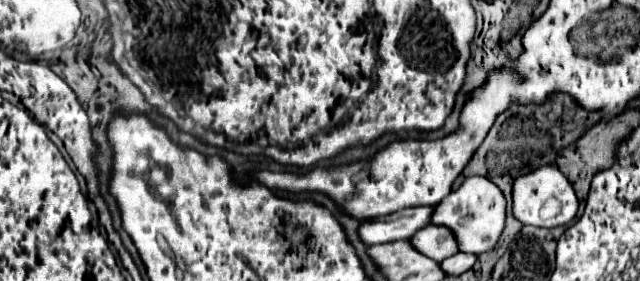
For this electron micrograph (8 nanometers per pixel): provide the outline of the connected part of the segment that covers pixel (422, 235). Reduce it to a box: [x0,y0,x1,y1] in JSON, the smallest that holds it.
[410,226,456,262]

